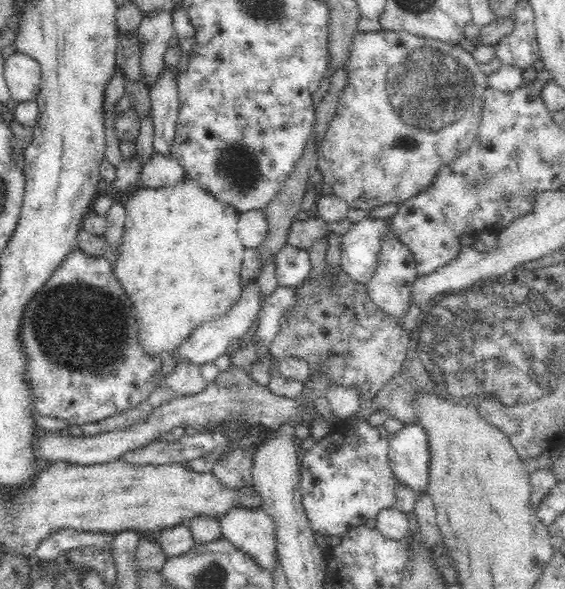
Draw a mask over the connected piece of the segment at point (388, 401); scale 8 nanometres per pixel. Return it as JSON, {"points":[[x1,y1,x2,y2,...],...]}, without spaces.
{"points":[[417,330,410,336,407,360,399,373,381,388,370,401,375,409,385,409,389,416,403,421,406,425,416,422,416,416,411,408,412,398,417,391,425,389,437,394,437,384,431,380,429,372,423,368,417,344]]}

